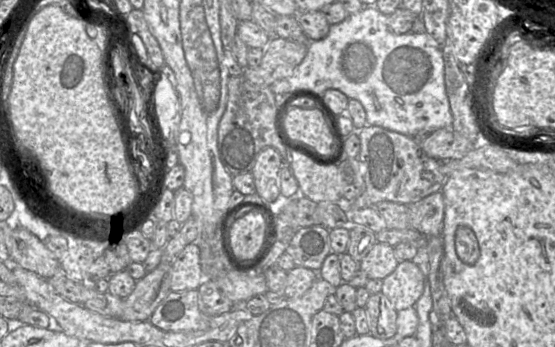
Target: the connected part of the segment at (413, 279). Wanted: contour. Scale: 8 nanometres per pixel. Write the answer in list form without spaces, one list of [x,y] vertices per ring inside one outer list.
[[[404,261],[382,280],[381,293],[396,311],[401,311],[415,306],[425,290],[426,283],[421,269],[412,261]]]

